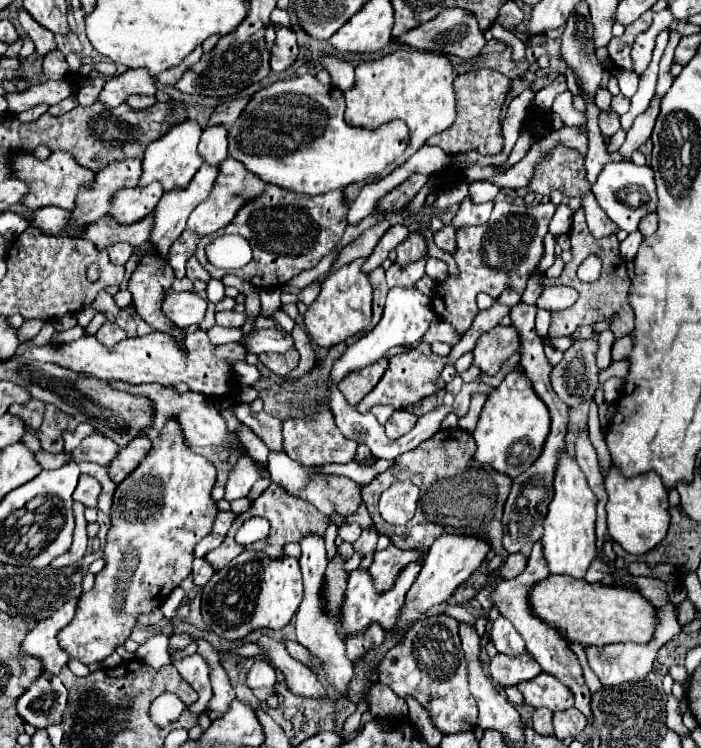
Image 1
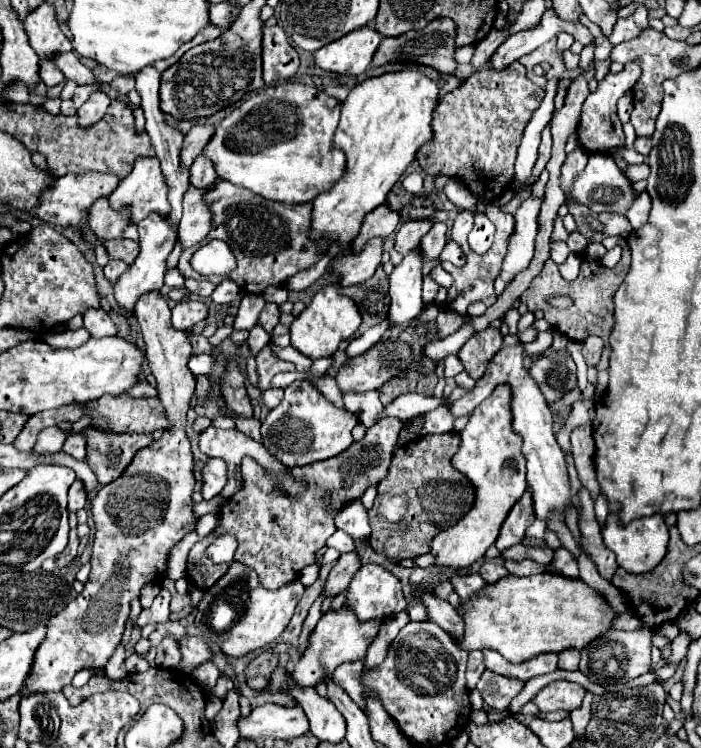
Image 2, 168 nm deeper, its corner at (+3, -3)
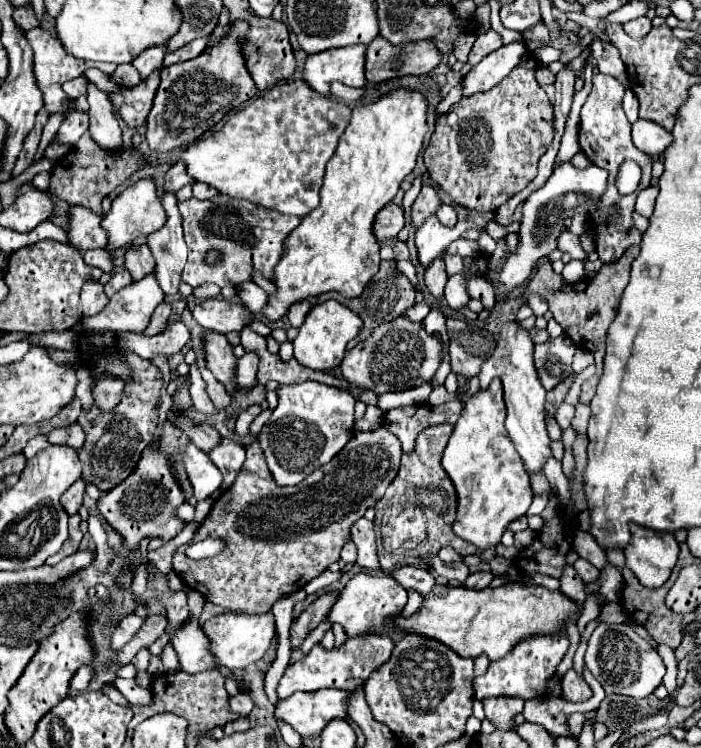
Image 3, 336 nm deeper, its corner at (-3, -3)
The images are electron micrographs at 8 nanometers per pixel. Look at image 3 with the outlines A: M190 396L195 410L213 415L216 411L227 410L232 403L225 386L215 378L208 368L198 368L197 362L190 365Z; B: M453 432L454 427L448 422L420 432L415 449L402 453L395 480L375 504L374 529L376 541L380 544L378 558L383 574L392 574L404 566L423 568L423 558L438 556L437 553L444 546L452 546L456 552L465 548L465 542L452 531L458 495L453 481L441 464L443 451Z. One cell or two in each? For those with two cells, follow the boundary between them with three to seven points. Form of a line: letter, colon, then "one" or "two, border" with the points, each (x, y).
A: two, border (200, 369), (199, 373), (206, 386), (206, 393), (217, 410)
B: one

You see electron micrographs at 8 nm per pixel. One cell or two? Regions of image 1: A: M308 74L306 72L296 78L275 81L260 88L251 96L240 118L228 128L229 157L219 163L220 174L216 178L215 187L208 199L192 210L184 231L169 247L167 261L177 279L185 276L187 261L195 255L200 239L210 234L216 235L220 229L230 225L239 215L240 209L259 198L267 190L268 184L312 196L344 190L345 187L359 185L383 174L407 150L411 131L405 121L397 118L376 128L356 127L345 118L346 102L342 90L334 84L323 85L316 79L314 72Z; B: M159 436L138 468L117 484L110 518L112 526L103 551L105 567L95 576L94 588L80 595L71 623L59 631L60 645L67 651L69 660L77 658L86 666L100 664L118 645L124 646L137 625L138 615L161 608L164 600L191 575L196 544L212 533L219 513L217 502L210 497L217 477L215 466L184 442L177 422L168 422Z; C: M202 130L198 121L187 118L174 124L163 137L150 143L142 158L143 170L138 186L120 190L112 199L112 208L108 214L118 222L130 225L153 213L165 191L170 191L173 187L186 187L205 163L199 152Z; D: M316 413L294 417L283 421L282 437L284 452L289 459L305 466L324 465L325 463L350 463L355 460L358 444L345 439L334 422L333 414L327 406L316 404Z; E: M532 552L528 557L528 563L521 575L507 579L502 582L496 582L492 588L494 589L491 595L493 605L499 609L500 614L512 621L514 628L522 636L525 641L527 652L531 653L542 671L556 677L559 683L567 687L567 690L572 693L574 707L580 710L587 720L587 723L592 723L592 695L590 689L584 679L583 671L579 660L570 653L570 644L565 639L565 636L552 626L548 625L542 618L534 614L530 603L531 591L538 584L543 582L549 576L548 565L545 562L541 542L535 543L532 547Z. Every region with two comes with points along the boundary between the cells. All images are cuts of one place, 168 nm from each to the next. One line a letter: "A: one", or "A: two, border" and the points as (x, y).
A: two, border (229, 156), (239, 160), (249, 170), (258, 174), (269, 183)
B: one
C: two, border (138, 186), (158, 181), (162, 185), (164, 192)
D: one
E: one

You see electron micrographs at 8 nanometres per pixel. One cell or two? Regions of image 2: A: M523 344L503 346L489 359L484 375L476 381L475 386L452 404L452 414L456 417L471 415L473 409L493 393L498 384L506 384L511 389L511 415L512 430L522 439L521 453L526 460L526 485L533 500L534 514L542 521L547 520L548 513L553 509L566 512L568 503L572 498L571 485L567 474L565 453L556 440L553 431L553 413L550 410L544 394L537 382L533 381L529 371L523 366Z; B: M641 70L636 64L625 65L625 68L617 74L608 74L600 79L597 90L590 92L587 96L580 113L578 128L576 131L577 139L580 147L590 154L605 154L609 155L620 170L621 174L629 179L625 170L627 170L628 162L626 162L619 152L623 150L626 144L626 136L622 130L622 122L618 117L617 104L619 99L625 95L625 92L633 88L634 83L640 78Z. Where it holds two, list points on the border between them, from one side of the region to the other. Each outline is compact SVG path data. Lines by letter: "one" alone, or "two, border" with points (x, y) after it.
A: one
B: one

